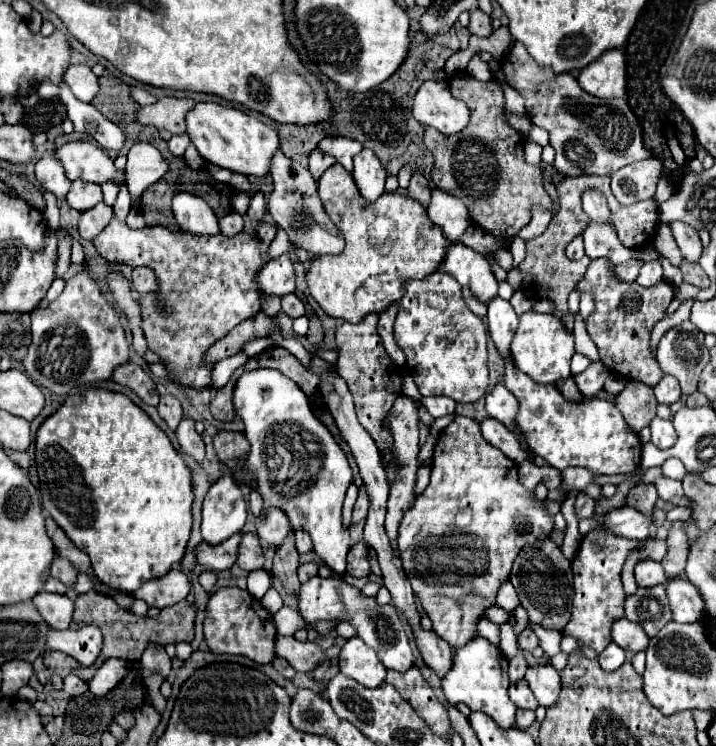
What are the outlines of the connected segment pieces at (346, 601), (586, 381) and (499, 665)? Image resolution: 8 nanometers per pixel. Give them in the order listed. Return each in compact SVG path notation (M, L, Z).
M312 577L300 587L298 595L298 609L306 623L318 623L318 621L348 621L356 627L358 637L376 651L378 659L384 663L386 669L406 671L414 659L410 641L406 637L404 625L392 605L380 605L376 597L366 597L362 591L338 577Z
M598 361L598 363L592 363L584 373L574 375L574 381L576 381L578 391L580 391L584 397L596 397L596 395L602 391L606 377L608 377L606 365Z
M484 637L470 639L466 647L452 649L452 667L442 677L444 695L450 703L466 703L472 711L484 711L490 715L502 729L510 729L514 725L516 705L508 697L508 667L504 655L500 655L498 647Z

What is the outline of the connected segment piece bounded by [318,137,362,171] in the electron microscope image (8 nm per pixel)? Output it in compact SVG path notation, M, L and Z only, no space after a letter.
M326 137L318 143L318 147L324 153L332 155L346 171L352 171L352 159L356 153L362 151L362 143L346 137Z

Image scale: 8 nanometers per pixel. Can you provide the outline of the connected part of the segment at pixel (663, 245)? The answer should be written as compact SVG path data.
M666 223L658 225L658 231L654 237L654 246L664 257L668 257L672 261L672 265L678 265L682 261L682 253L680 253L680 249L678 249L672 233L670 233L670 227Z

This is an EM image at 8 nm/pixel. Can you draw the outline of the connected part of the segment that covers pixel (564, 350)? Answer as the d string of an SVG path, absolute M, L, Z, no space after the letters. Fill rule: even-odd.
M534 311L524 313L520 317L520 327L512 339L510 353L512 353L514 365L522 373L530 375L530 379L534 379L536 383L556 385L558 381L572 377L570 359L574 355L574 337L568 333L564 323L552 315L542 315Z

